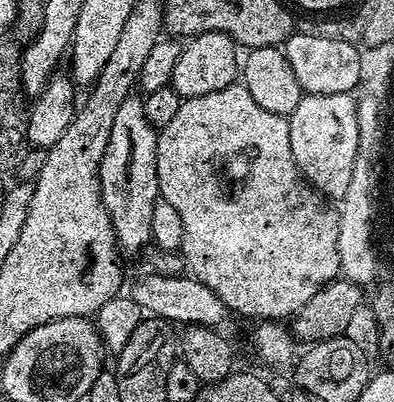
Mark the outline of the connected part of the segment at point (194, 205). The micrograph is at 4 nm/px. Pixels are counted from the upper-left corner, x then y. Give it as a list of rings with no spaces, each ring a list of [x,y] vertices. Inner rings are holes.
[[[242,82],[225,86],[221,90],[213,90],[213,94],[201,94],[197,98],[183,100],[177,114],[169,121],[169,126],[161,129],[157,136],[157,182],[162,200],[169,202],[177,214],[181,214],[183,227],[183,243],[181,255],[194,279],[201,281],[213,294],[217,294],[232,312],[240,312],[243,316],[252,316],[255,322],[279,322],[285,318],[285,292],[289,292],[291,270],[303,270],[303,254],[333,254],[333,246],[338,246],[339,214],[332,206],[332,201],[322,192],[316,192],[299,172],[297,162],[293,158],[293,146],[289,146],[288,117],[269,114],[269,110],[261,110],[261,146],[259,146],[259,106],[253,102],[253,94]]]

